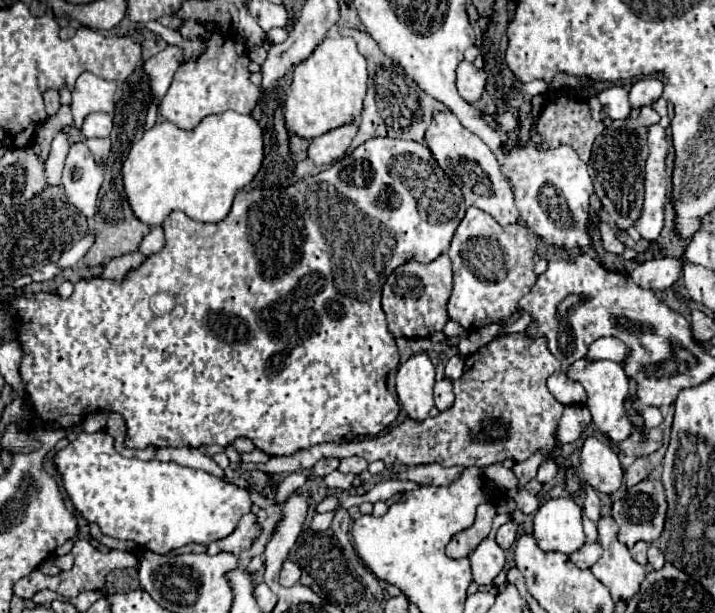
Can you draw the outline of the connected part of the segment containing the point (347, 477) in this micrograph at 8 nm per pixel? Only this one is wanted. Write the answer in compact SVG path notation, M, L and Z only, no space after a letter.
M333 470L331 474L327 474L323 480L329 488L337 488L337 490L347 490L351 488L351 482L353 482L355 474L343 474L339 470Z

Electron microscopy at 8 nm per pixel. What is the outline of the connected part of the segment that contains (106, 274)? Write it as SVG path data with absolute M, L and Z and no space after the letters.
M129 252L129 254L123 254L123 256L115 256L111 258L105 266L103 266L103 278L111 278L111 280L123 280L129 270L133 270L135 266L139 266L143 262L143 254L141 252Z

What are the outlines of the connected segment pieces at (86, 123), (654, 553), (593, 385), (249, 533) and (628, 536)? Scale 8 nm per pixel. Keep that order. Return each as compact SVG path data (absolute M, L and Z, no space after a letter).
M105 112L87 114L85 120L83 120L83 126L81 126L81 132L87 138L103 138L103 136L109 136L109 132L111 132L109 114L105 114Z
M651 546L651 548L649 548L649 566L651 566L653 570L661 570L661 568L663 568L663 564L665 564L663 552L661 552L659 548Z
M575 360L567 368L567 376L585 388L587 408L593 414L593 424L597 426L597 430L603 432L615 444L623 442L631 434L633 426L631 422L627 422L627 416L623 414L623 398L627 396L627 390L629 390L629 378L623 372L621 364L611 360L591 360L591 362Z
M249 512L249 514L245 514L245 516L239 520L237 528L235 528L229 536L211 542L207 552L209 552L209 554L231 552L231 554L239 556L241 552L245 552L245 550L251 548L251 544L261 536L261 530L263 530L263 528L261 528L261 524L257 522L257 514Z
M655 478L641 480L633 488L629 488L623 498L613 502L613 514L611 516L619 526L619 532L617 532L619 542L623 542L627 548L631 548L639 540L645 540L645 542L657 540L659 534L663 532L665 512L667 512L667 502L665 502L665 494L663 494L663 484Z

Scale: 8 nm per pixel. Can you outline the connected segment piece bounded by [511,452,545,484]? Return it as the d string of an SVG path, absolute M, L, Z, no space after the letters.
M537 452L535 456L531 456L529 460L525 460L525 462L519 462L519 464L513 464L513 474L517 476L517 480L521 482L521 484L527 484L529 480L533 480L535 478L535 474L537 474L537 468L539 468L539 464L543 464L543 460L545 460L545 456L541 454L541 452Z

